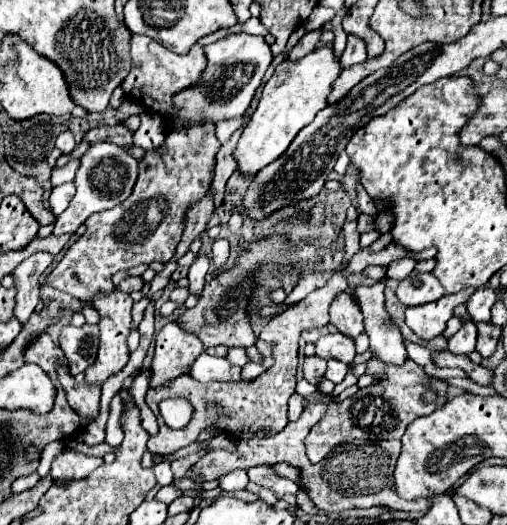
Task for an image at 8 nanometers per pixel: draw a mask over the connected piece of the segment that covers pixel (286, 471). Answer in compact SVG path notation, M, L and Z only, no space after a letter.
M276 463L276 465L272 465L272 469L276 469L276 473L282 475L282 477L288 477L288 479L292 479L296 483L300 481L300 471L296 467L292 467L292 465Z

